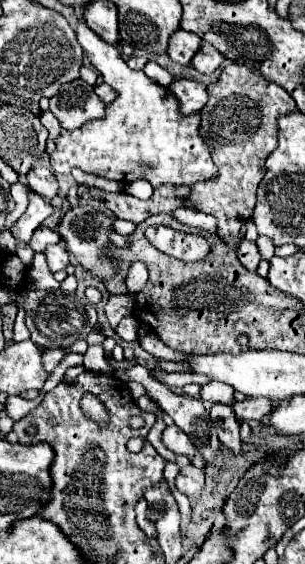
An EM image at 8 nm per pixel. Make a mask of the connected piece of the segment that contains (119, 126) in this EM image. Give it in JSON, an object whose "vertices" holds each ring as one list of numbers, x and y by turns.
{"vertices":[[81,21,77,27,77,41,87,53,91,65,103,75,103,81,117,91,117,99,105,105,105,115,99,121,89,121,87,125,81,125,75,131,61,129,61,135,55,139,55,151,49,155,53,171,57,175,69,175,73,167,79,167,85,173,93,173,113,181,129,183,129,181,145,179,153,185,153,189,157,189,159,185,183,185,183,183,193,185,197,181,209,181,217,177,217,169,215,163,211,161,207,143,199,135,199,123,201,123,199,113,183,115,179,111,177,97,167,87,161,87,159,83,151,81,143,71,129,69,121,57,121,51,115,45,103,41,99,35,95,35,85,25,85,21]]}

